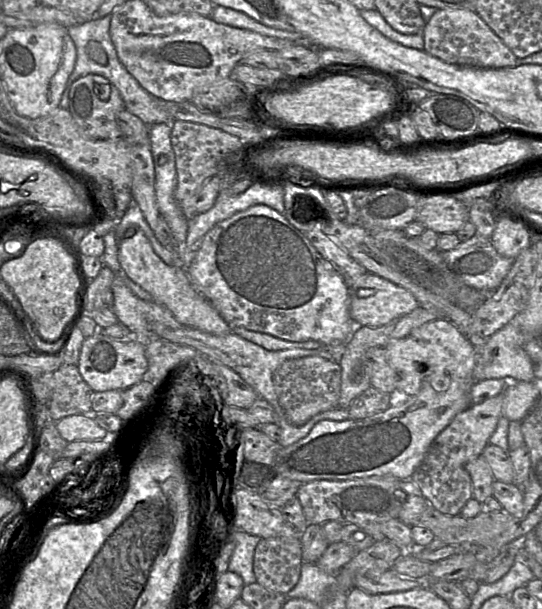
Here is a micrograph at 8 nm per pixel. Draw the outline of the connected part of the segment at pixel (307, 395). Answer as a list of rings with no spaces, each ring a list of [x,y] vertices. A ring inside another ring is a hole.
[[[320,356],[288,359],[274,371],[273,385],[289,423],[301,426],[320,412],[338,408],[341,367],[336,362]]]

